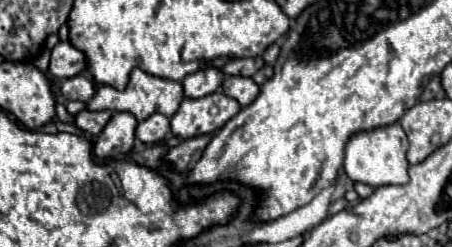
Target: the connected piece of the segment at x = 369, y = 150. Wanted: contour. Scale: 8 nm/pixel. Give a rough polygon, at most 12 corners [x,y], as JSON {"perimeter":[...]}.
{"perimeter":[[398,122],[354,134],[344,170],[374,188],[408,182]]}

